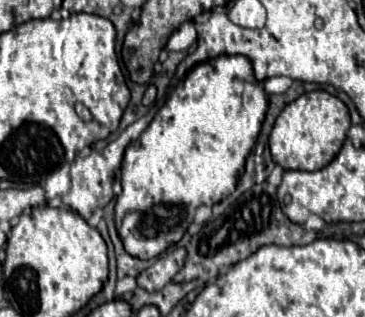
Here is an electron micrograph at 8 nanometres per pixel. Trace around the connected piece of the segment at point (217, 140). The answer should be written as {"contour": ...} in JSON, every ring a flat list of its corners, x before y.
{"contour":[[220,55,196,65,176,85,168,101,154,115,146,131,126,147,122,161,122,193,116,197,114,216,126,251,140,259,150,259,176,245,186,233,200,205,214,205,234,193,244,161,256,143,268,95,254,77,252,63,244,55]]}

